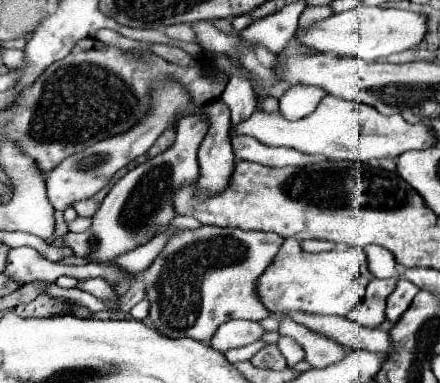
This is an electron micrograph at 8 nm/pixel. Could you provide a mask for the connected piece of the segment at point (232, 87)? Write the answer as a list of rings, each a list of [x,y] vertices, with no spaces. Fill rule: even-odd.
[[[242,75],[230,77],[220,99],[232,111],[232,127],[236,127],[236,123],[242,123],[244,119],[248,119],[248,115],[252,115],[252,111],[256,111],[254,87],[252,87],[250,79],[246,79]]]

